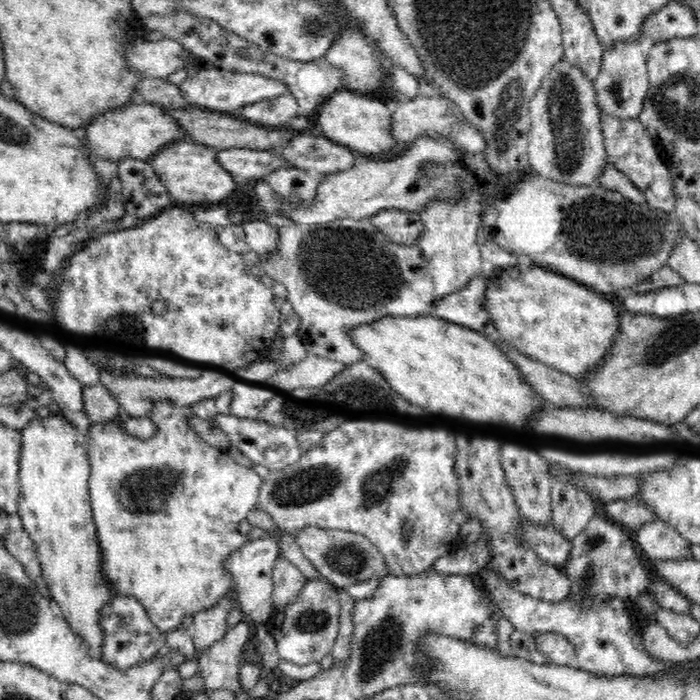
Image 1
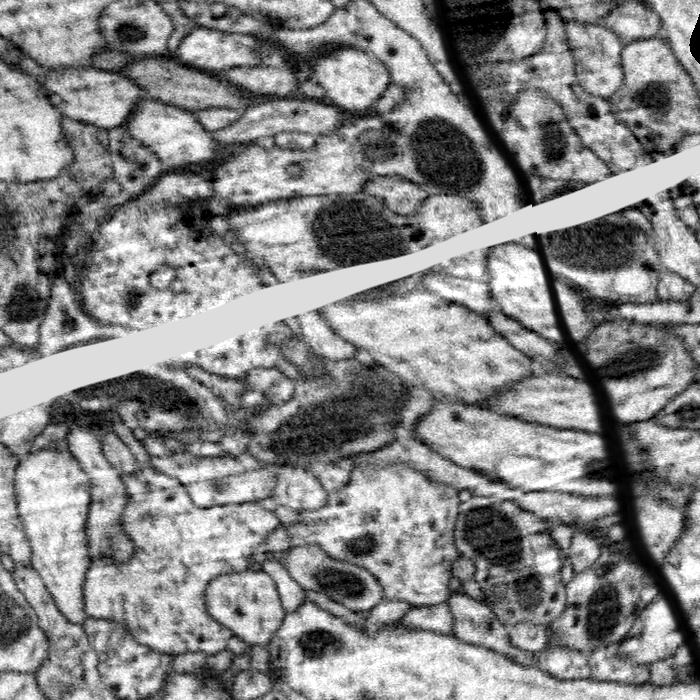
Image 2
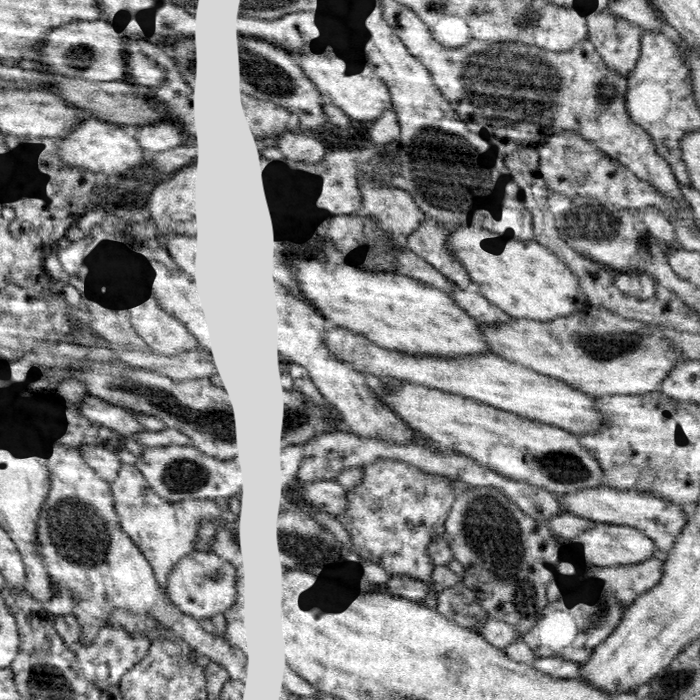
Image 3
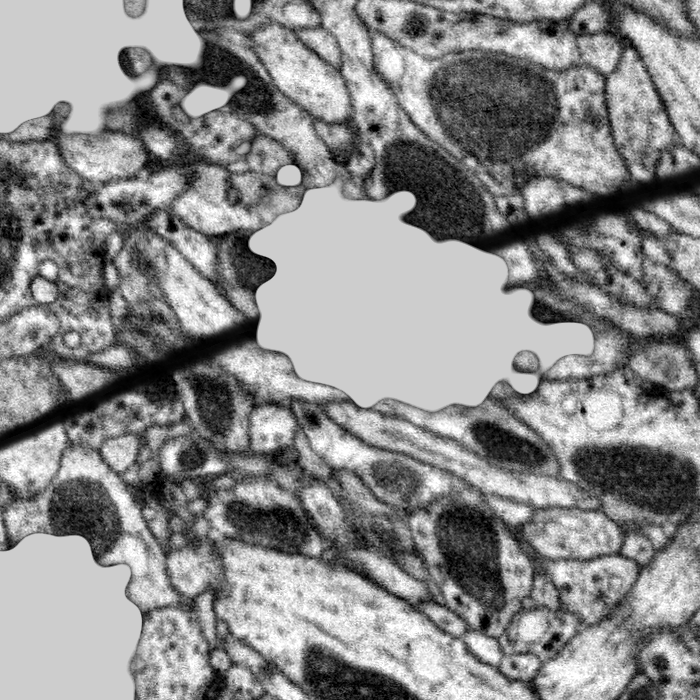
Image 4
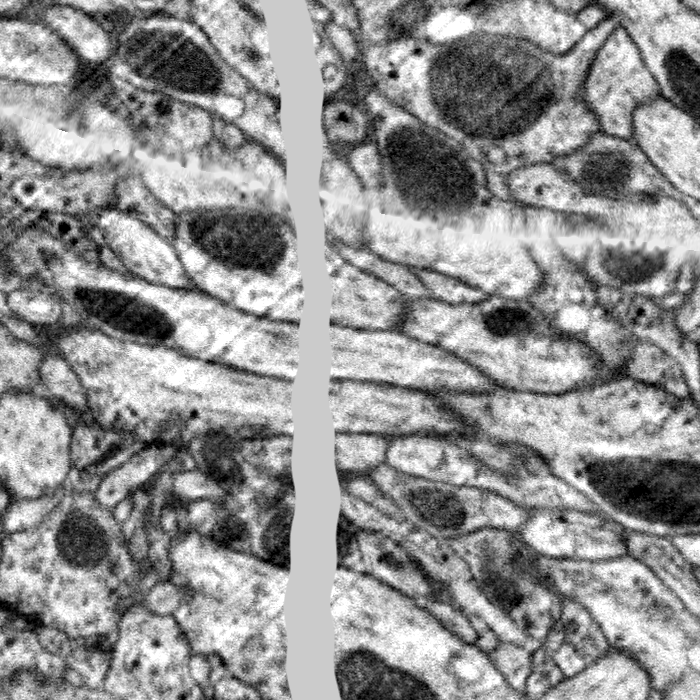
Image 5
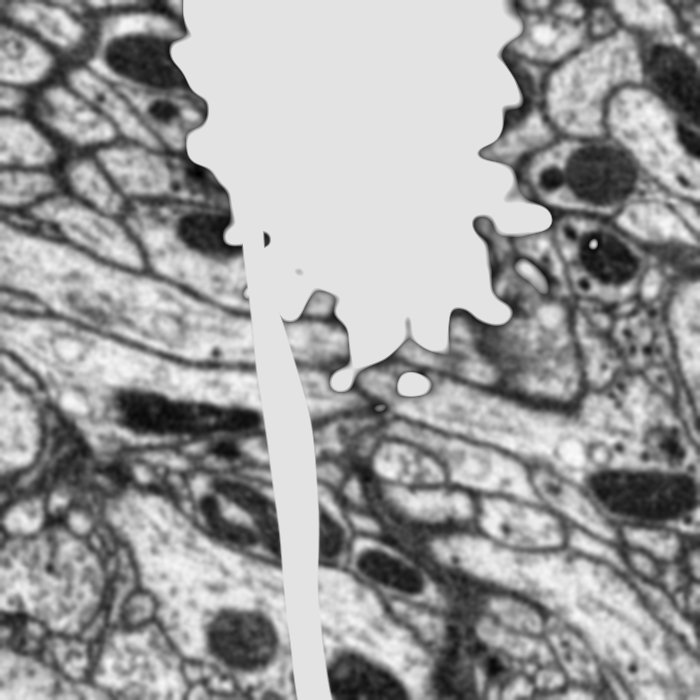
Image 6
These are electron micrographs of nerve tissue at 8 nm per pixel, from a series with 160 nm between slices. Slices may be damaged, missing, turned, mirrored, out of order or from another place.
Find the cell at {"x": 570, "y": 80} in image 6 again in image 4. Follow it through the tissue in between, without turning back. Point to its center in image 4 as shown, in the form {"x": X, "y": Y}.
{"x": 637, "y": 117}

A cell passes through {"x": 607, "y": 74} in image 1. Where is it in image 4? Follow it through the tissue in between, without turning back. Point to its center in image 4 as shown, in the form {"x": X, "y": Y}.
{"x": 602, "y": 50}

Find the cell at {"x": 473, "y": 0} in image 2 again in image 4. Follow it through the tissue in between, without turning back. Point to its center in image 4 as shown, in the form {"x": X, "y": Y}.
{"x": 429, "y": 33}

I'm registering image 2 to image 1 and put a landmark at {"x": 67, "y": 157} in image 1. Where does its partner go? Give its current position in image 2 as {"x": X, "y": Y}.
{"x": 71, "y": 123}

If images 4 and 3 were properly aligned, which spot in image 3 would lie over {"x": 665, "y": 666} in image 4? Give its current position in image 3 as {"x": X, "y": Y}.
{"x": 684, "y": 668}

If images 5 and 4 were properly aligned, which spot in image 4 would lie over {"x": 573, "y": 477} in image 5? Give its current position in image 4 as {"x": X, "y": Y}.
{"x": 545, "y": 467}

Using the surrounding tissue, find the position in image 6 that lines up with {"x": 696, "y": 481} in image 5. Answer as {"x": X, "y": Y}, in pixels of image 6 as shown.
{"x": 688, "y": 478}

